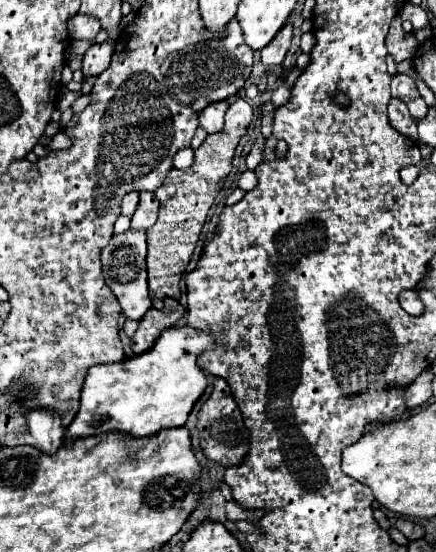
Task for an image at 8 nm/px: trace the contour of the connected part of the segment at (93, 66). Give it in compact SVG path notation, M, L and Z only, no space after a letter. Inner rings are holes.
M105 41L101 45L93 45L85 55L83 55L83 75L85 81L89 81L91 77L101 75L109 63L111 63L111 55L113 55L113 41Z

